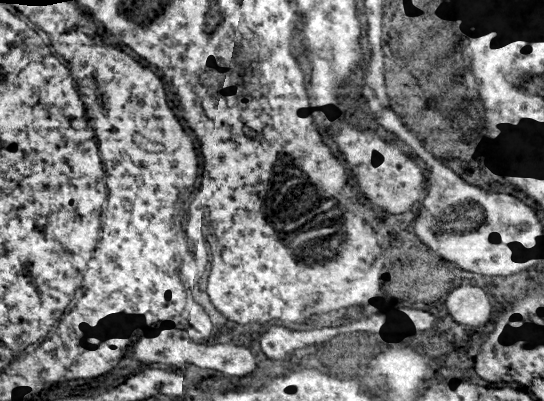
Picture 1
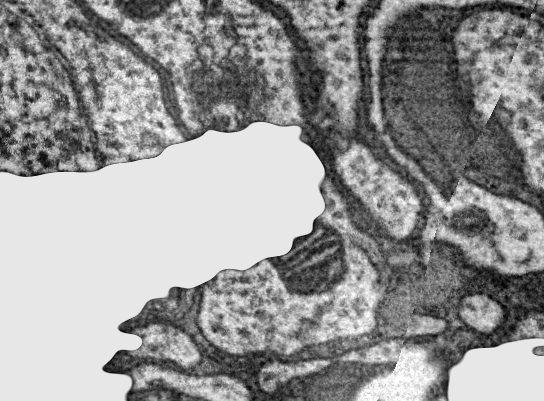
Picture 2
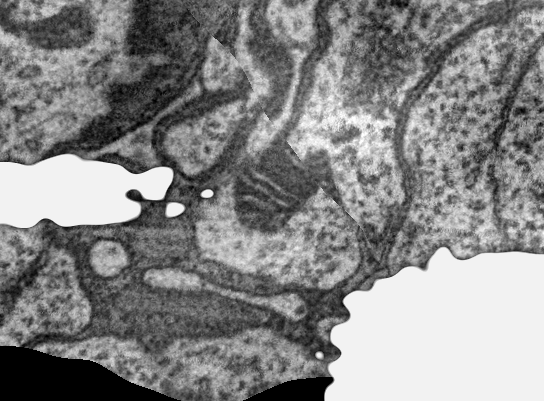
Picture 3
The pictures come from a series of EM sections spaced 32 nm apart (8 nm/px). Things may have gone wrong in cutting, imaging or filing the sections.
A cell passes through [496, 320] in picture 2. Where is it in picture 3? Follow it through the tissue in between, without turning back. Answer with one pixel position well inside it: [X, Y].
[105, 258]

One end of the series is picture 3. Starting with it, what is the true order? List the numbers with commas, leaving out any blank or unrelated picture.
3, 1, 2

